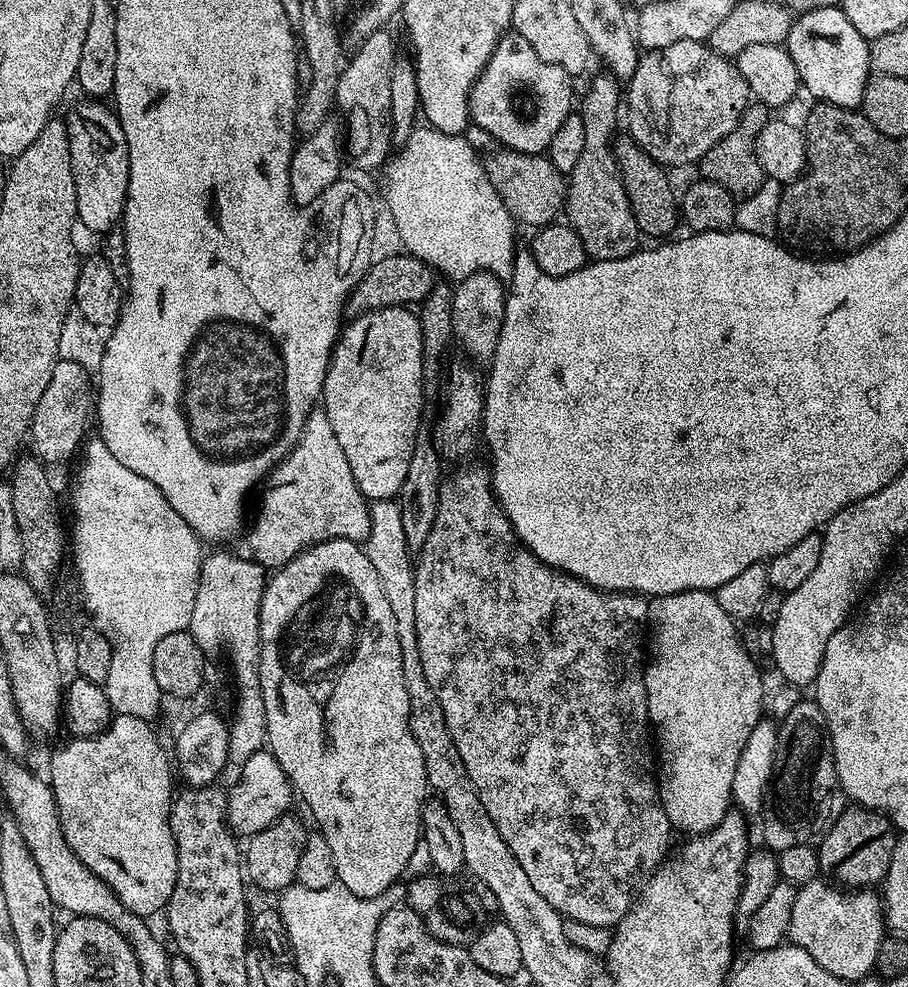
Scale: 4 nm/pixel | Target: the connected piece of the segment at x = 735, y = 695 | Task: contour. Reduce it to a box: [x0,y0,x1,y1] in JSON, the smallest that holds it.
[644,592,766,834]

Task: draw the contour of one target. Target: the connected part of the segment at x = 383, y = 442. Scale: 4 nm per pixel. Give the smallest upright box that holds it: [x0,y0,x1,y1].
[322,307,424,501]

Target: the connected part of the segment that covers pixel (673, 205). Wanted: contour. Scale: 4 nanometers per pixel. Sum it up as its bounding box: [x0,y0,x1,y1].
[614,134,682,238]

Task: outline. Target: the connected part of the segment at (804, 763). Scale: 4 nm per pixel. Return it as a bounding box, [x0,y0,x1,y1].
[762,699,846,854]

